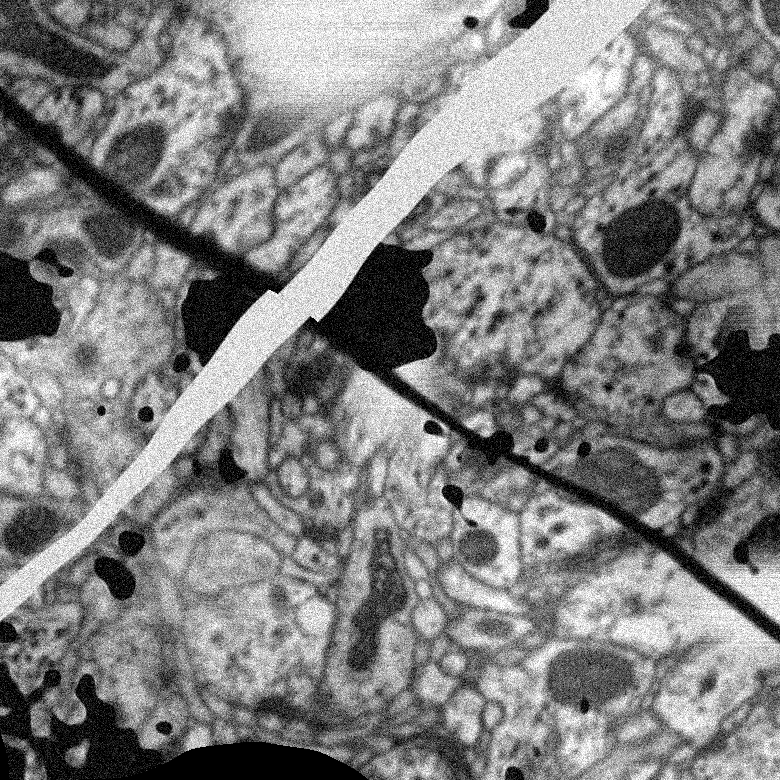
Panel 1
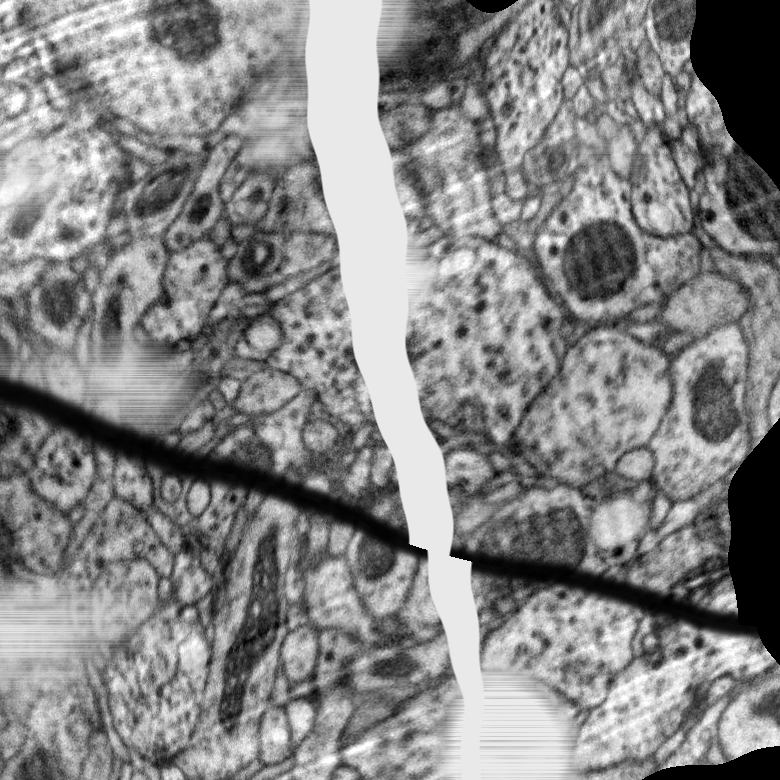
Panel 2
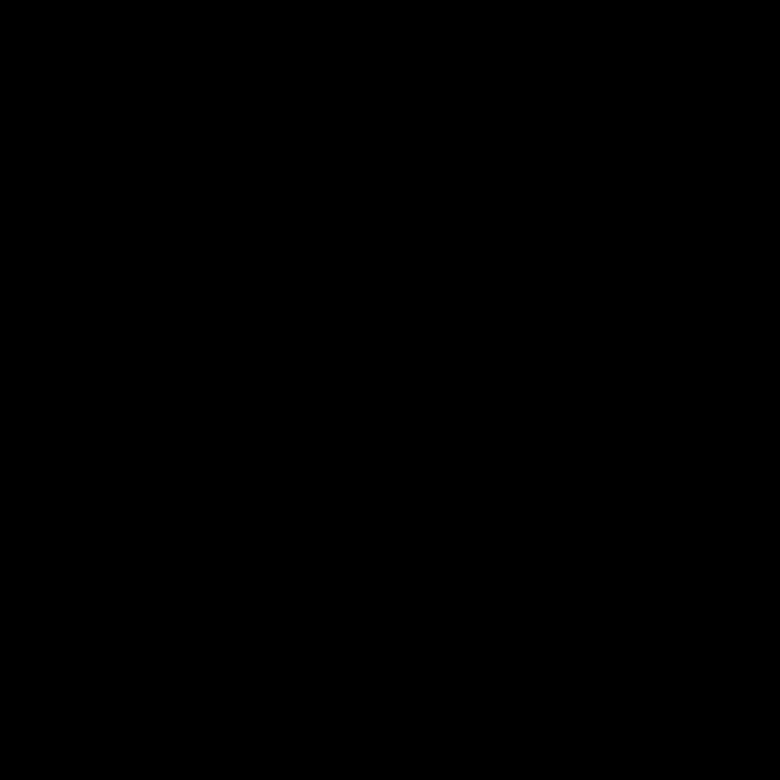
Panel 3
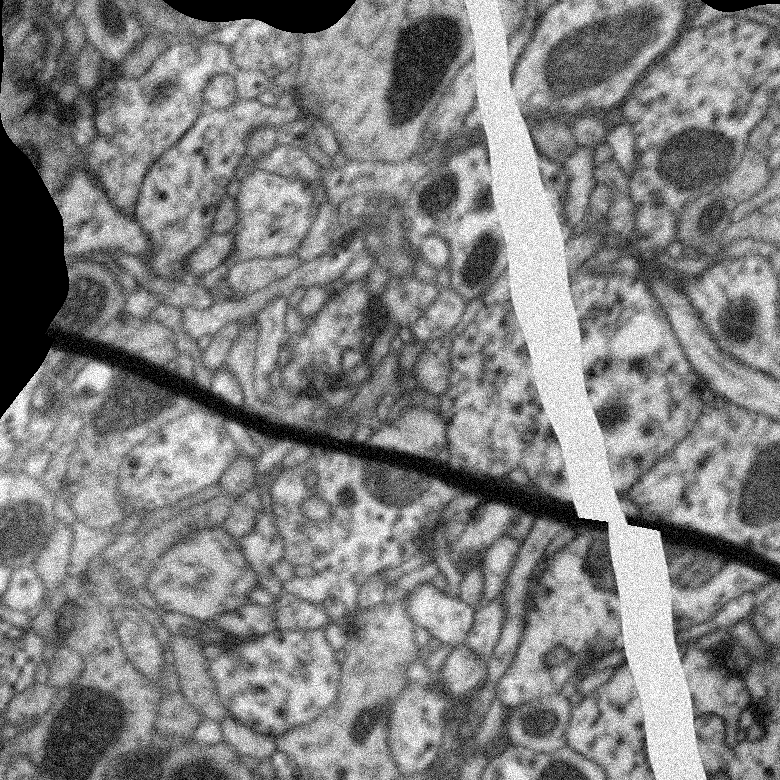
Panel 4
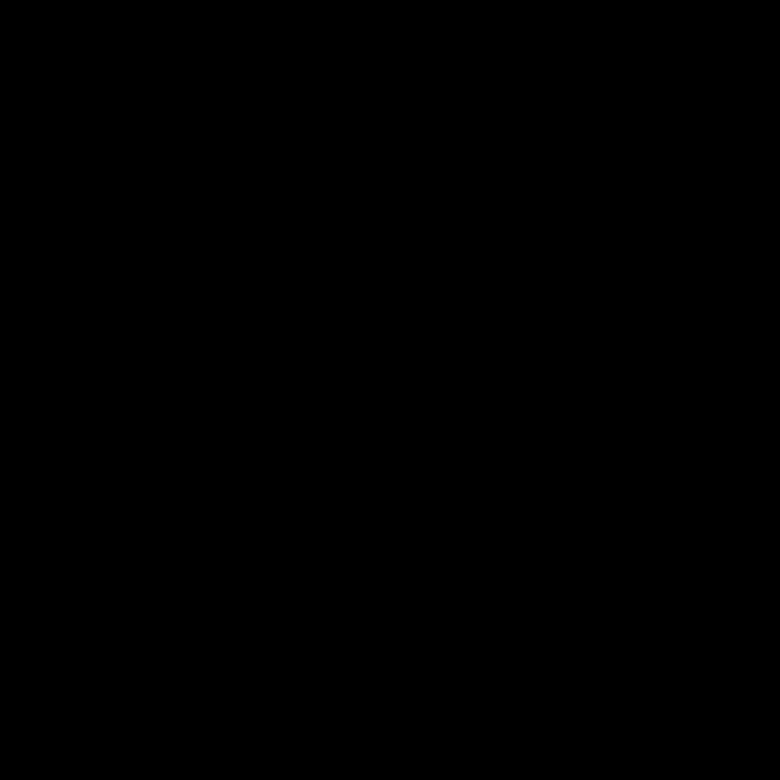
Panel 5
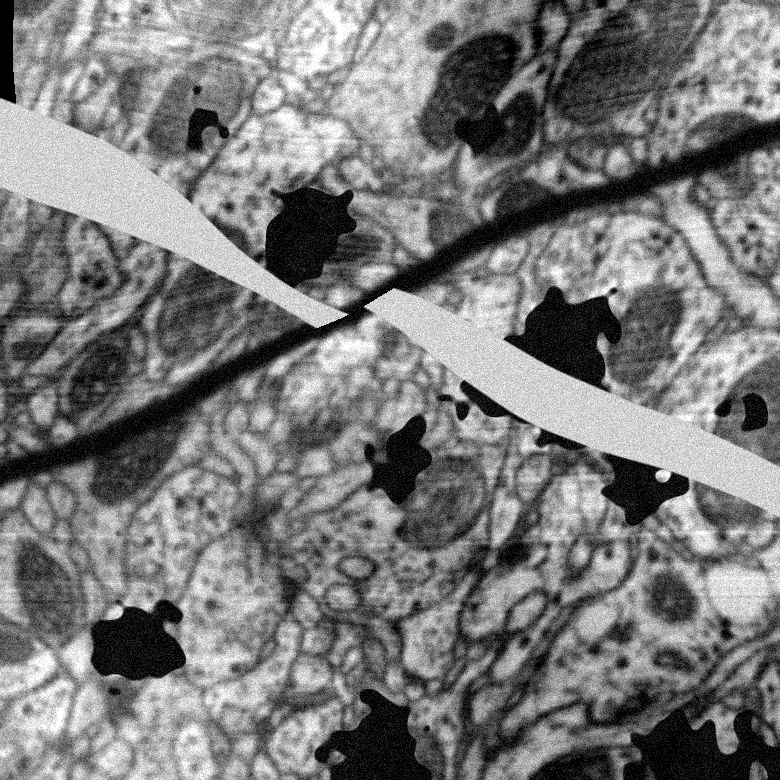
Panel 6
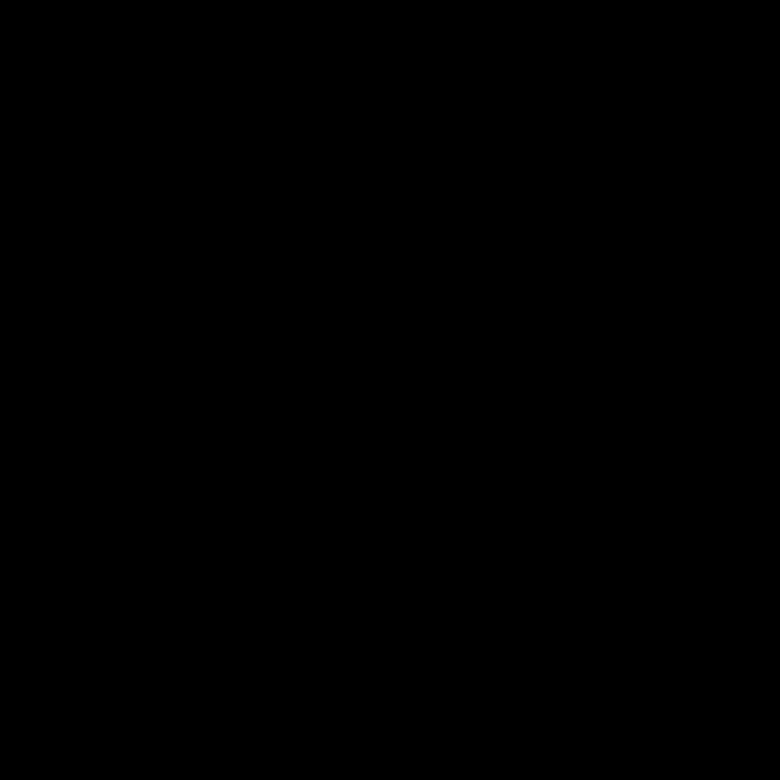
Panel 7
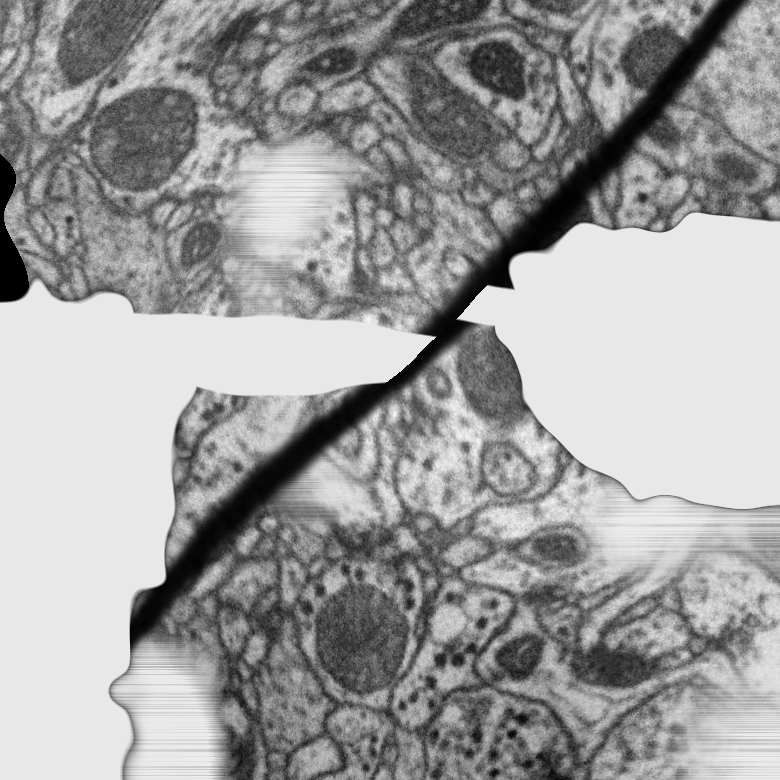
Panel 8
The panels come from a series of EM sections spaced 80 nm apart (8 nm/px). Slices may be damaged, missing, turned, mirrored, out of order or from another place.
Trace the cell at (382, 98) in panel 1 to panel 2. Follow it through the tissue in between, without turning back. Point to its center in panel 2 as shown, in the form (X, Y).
(249, 206)

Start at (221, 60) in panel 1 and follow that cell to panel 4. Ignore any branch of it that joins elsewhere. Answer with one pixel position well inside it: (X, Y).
(276, 218)

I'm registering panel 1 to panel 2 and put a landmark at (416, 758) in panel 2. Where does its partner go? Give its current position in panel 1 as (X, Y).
(530, 704)

